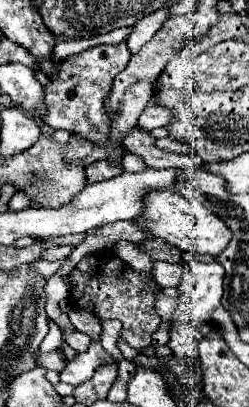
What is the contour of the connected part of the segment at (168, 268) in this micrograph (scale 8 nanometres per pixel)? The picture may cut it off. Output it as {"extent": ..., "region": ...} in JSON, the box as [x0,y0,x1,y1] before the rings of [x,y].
{"extent":[151,262,181,288],"region":[[[155,262],[151,272],[153,272],[153,276],[155,276],[155,282],[157,282],[161,288],[177,288],[177,284],[179,284],[179,274],[181,274],[181,264]]]}

